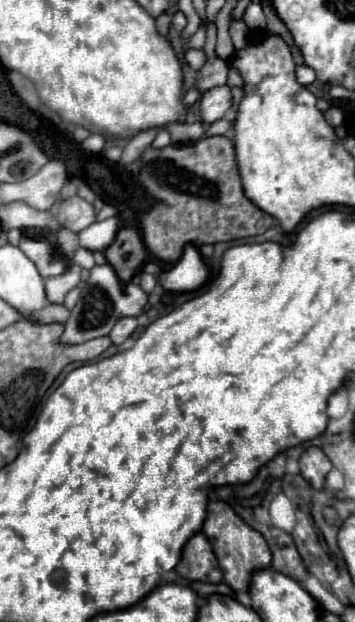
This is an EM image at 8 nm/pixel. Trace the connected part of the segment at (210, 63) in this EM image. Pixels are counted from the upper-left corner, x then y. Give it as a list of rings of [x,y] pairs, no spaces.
[[[215,23],[207,25],[207,41],[205,41],[205,65],[199,69],[195,85],[201,93],[213,89],[213,87],[221,87],[227,83],[227,63],[215,53],[215,35],[217,35],[217,27]]]

